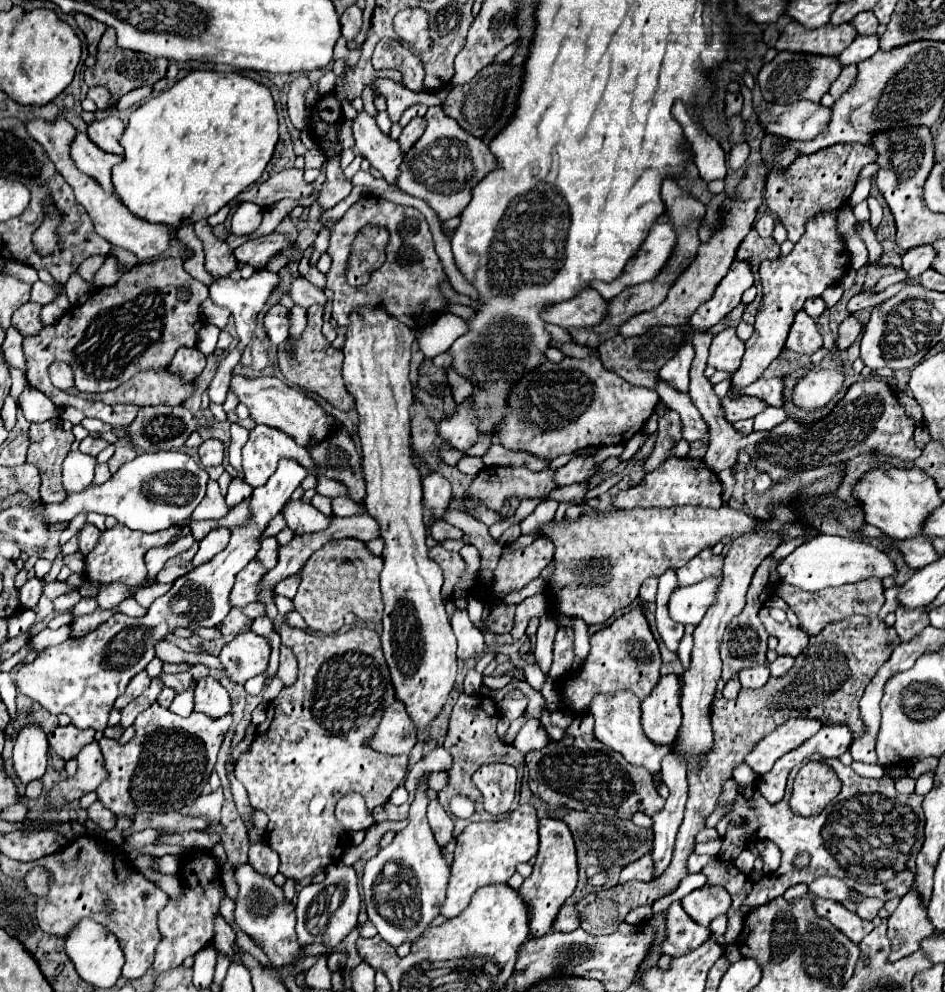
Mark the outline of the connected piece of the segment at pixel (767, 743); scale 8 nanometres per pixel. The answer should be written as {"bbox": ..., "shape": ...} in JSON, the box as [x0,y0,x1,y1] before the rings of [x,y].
{"bbox":[745,718,821,776],"shape":[[[805,718],[787,720],[781,728],[777,728],[775,732],[771,732],[763,740],[759,740],[759,744],[755,744],[751,754],[747,754],[747,758],[745,758],[745,764],[757,776],[763,776],[765,772],[769,772],[773,768],[773,764],[783,754],[801,746],[819,728],[821,728],[821,724],[817,724],[817,720],[805,720]]]}

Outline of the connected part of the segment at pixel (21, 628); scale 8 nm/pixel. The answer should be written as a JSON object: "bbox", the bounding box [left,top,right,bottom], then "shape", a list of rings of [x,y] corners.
{"bbox":[8,610,36,639],"shape":[[[32,610],[18,612],[11,618],[8,618],[8,639],[24,634],[34,624],[36,614]]]}

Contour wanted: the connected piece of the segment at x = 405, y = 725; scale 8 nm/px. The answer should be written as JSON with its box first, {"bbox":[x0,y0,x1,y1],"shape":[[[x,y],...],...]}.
{"bbox":[369,702,417,756],"shape":[[[393,702],[389,708],[385,708],[383,718],[369,742],[369,746],[375,752],[395,756],[395,754],[409,754],[411,748],[417,742],[417,736],[409,736],[409,716],[405,716],[405,710],[401,704]]]}

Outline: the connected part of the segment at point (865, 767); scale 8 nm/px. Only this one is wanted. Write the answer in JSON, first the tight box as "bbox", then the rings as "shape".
{"bbox":[851,762,883,780],"shape":[[[853,762],[853,764],[851,764],[851,768],[853,768],[859,776],[863,776],[863,778],[875,778],[875,780],[883,778],[883,768],[881,768],[881,766],[877,766],[877,764]]]}

